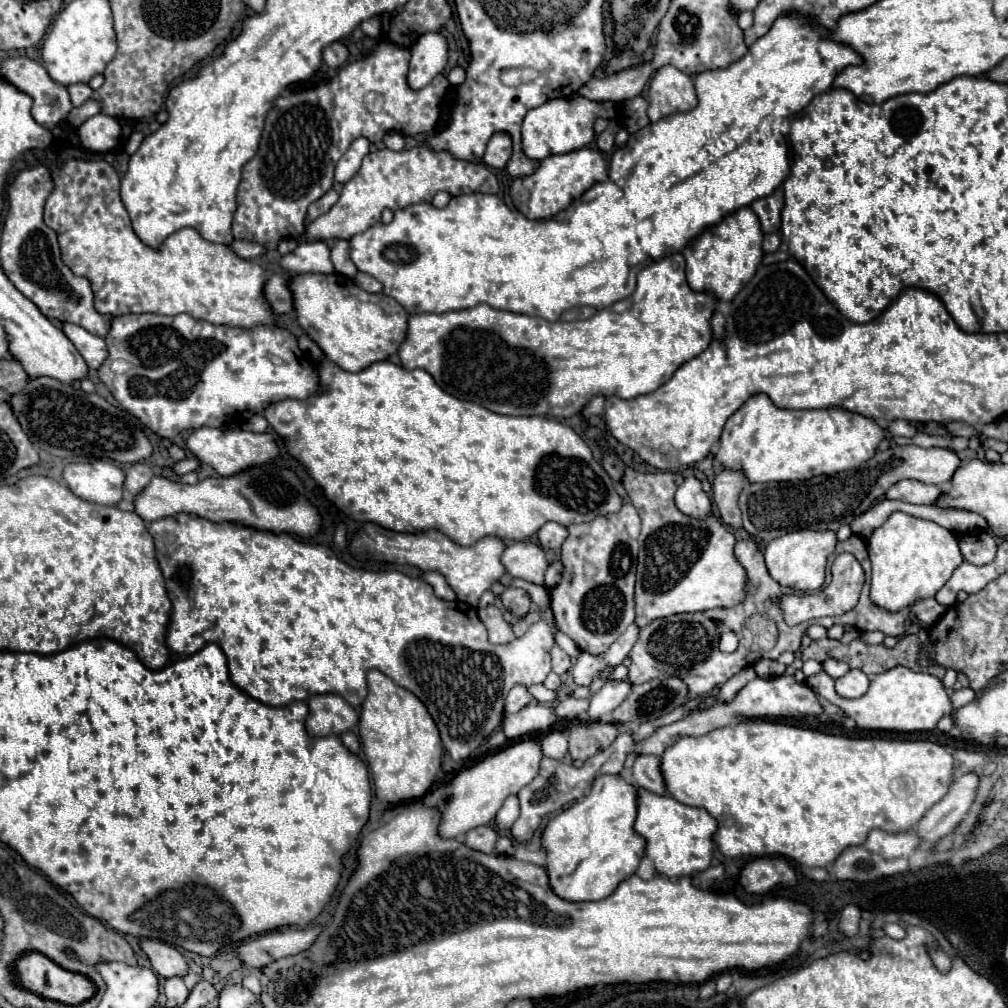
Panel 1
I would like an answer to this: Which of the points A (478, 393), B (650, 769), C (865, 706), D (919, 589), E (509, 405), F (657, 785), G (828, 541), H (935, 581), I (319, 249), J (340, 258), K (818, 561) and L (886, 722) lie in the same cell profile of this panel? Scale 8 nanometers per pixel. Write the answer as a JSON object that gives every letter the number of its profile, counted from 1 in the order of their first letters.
{"A":1,"B":2,"C":3,"D":4,"E":1,"F":2,"G":5,"H":4,"I":6,"J":7,"K":5,"L":3}

